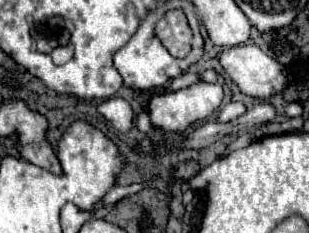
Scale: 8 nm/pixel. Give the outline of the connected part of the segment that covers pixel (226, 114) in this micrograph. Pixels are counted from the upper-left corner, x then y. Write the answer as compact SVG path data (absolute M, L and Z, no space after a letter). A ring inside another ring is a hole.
M230 102L230 104L226 104L226 106L220 110L216 122L230 122L230 120L242 116L244 112L246 112L246 106L244 106L242 102Z

